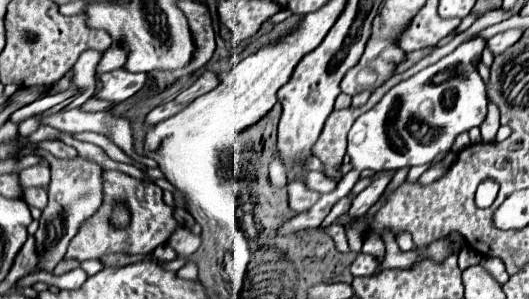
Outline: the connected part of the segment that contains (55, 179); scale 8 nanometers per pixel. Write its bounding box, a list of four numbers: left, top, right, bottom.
[36,159,102,271]

